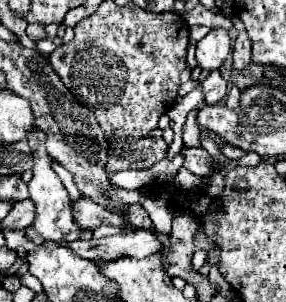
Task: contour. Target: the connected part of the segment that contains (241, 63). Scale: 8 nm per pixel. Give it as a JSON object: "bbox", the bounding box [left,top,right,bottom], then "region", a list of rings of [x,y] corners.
{"bbox":[232,32,250,70],"region":[[[240,32],[240,36],[234,42],[234,50],[232,50],[232,58],[234,58],[234,70],[244,70],[250,64],[250,44],[248,44],[248,34]]]}

